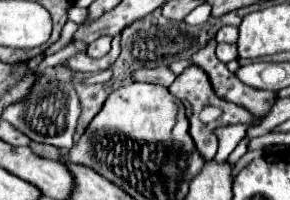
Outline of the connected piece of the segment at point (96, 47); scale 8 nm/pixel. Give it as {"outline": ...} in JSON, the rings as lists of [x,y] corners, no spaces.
{"outline":[[[102,35],[102,37],[98,37],[96,41],[88,43],[88,55],[94,57],[94,59],[104,57],[104,55],[110,51],[110,41],[112,41],[110,35]]]}

